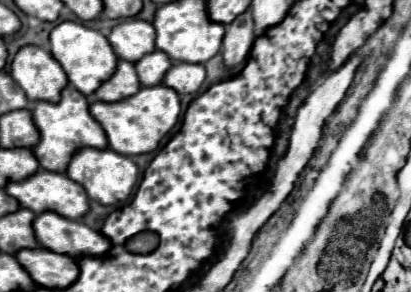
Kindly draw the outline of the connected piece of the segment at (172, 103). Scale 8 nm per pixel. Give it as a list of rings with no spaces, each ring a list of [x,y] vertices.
[[[167,85],[141,87],[141,91],[133,97],[127,97],[119,103],[103,103],[95,101],[91,105],[91,115],[101,123],[109,147],[121,155],[141,155],[157,149],[159,141],[175,127],[181,113],[181,101],[177,91],[171,91]]]

